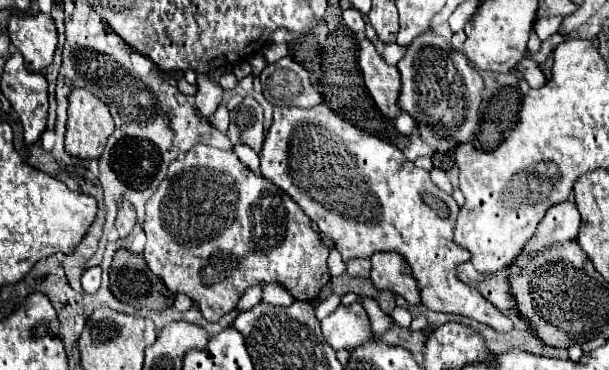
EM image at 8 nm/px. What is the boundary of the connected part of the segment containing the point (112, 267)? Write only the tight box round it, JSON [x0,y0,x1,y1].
[86,248,238,336]

